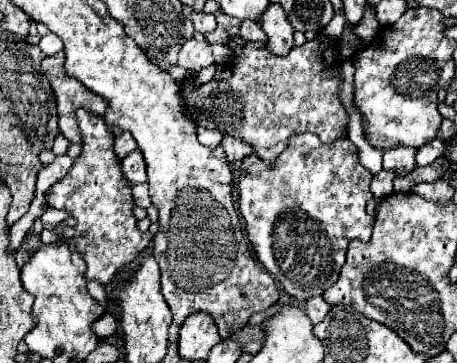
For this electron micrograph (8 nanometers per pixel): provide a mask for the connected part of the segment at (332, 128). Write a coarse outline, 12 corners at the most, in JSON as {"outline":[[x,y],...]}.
{"outline":[[247,41],[223,81],[181,83],[187,117],[273,165],[289,137],[347,137],[337,41]]}

